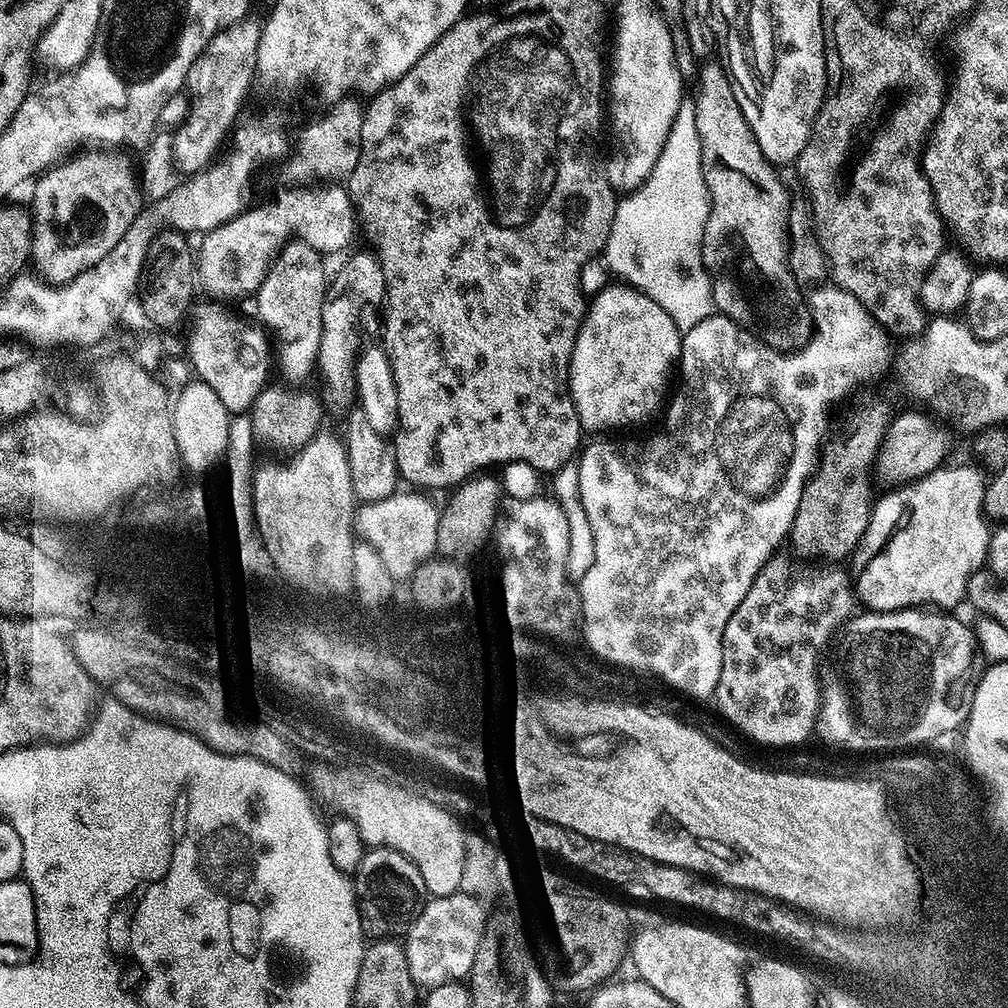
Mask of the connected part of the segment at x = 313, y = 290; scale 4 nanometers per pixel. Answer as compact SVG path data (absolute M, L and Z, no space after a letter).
M292 238L277 252L265 280L254 295L256 312L261 320L259 323L274 337L274 352L280 355L280 368L292 382L302 381L300 379L308 375L312 368L314 370L320 359L322 306L326 291L324 260L325 257L316 252L314 246L302 239Z

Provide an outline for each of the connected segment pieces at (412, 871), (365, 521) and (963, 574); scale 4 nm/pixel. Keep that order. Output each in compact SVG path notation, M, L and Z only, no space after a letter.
M372 846L354 871L354 893L365 937L391 937L400 927L412 923L418 912L416 899L422 896L422 885L416 868L398 850Z
M396 490L381 501L361 503L356 510L355 531L380 557L393 578L411 577L412 572L436 552L440 508L416 490Z
M968 464L948 467L941 466L918 480L901 483L873 503L866 534L850 560L853 569L860 568L854 572L854 591L865 609L873 612L896 612L900 608L921 606L955 609L952 607L968 595L970 578L985 567L990 535L990 524L984 513L986 477Z

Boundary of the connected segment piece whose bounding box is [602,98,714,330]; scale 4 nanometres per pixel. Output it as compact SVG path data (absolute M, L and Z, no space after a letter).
M686 98L680 103L680 109L676 115L674 126L666 138L666 146L662 146L662 154L658 154L658 162L646 178L646 182L635 192L629 192L617 203L614 222L610 230L610 238L606 242L602 253L602 260L608 263L608 268L617 276L616 280L623 282L627 287L635 289L653 300L674 320L682 330L687 330L698 326L707 316L713 315L714 305L712 302L712 277L706 263L704 254L704 228L708 225L708 215L712 212L712 201L708 198L708 187L704 181L704 171L702 170L702 150L700 149L700 139L698 138L698 126L696 125L696 102L695 99Z

